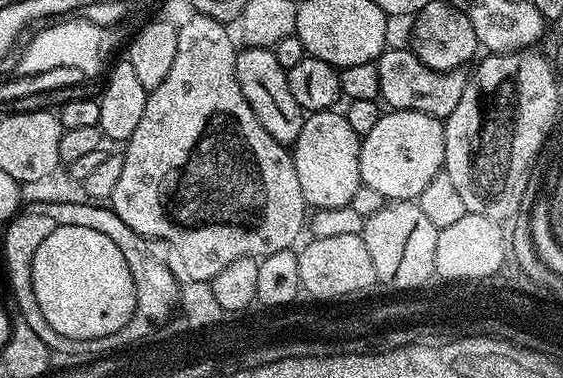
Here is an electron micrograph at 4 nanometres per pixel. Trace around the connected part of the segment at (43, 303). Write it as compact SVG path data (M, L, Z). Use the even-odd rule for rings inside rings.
M60 226L38 248L36 248L35 258L32 260L32 289L36 292L37 303L40 304L40 310L43 312L45 320L61 336L70 337L72 340L99 340L113 339L121 329L129 322L134 309L136 308L136 284L133 283L132 272L129 271L128 262L124 260L123 253L116 248L116 244L104 236L101 232L96 232L95 226L92 228L82 228L74 226Z

